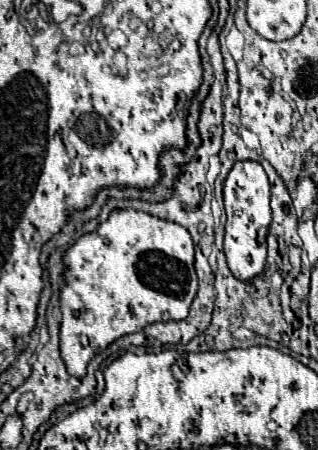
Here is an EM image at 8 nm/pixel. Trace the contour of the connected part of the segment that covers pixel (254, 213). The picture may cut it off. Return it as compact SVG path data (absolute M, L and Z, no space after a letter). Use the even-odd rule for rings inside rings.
M237 162L223 186L223 198L225 198L225 210L227 210L223 252L227 256L227 264L233 276L243 282L249 282L264 272L267 246L259 231L263 227L268 231L271 224L269 196L271 192L269 192L267 174L263 166L257 162Z

